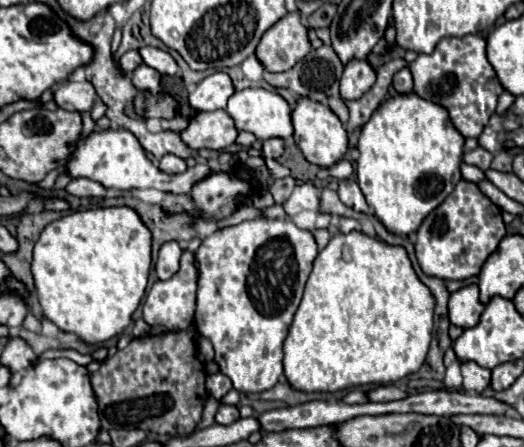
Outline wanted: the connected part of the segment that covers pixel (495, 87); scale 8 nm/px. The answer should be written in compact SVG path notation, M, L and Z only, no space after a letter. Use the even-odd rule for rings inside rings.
M478 34L440 40L432 54L418 54L418 58L410 64L410 72L414 76L414 92L448 108L452 124L464 138L480 136L488 118L496 110L498 96L504 92L496 70L486 58L486 38Z

